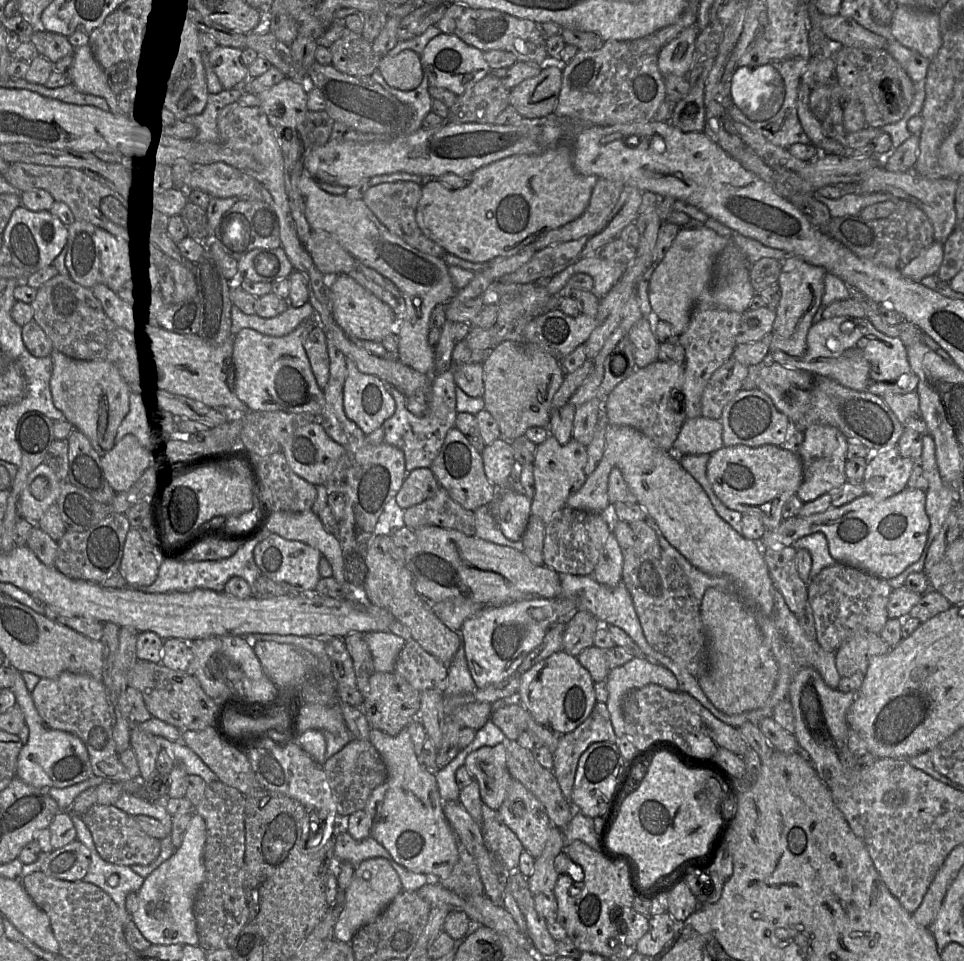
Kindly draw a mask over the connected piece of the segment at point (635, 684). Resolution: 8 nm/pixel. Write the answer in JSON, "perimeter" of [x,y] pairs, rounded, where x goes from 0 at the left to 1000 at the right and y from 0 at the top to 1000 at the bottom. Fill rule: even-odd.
{"perimeter":[[[658,684],[633,697],[629,710],[632,723],[628,733],[640,767],[648,765],[644,730],[654,719],[672,712],[682,712],[695,719],[703,718],[703,710],[697,699],[668,684]]]}

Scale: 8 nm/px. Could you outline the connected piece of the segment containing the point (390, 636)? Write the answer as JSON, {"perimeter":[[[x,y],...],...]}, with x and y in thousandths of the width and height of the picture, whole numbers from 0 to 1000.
{"perimeter":[[[405,657],[382,658],[378,660],[378,665],[387,685],[388,697],[408,699],[421,667]]]}

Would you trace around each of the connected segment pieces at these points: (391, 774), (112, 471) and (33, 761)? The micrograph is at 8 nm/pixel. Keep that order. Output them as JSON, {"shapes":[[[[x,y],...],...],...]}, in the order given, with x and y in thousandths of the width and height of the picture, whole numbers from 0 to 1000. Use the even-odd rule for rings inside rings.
{"shapes":[[[[422,757],[411,766],[386,758],[383,770],[401,800],[401,824],[387,854],[385,871],[421,904],[446,914],[463,915],[476,894],[475,872],[462,849],[452,804],[435,793]]],[[[130,453],[104,477],[115,508],[120,513],[133,510],[157,483],[157,473],[139,453]]],[[[22,700],[10,716],[17,725],[30,758],[29,772],[23,776],[18,791],[17,809],[37,820],[67,820],[86,814],[95,809],[92,785],[87,773],[80,766],[51,758],[39,743],[32,721],[29,719]]]]}

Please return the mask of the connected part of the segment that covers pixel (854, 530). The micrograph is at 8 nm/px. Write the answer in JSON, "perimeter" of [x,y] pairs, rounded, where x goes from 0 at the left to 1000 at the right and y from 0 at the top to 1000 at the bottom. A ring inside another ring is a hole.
{"perimeter":[[[940,507],[934,513],[917,520],[910,520],[904,515],[897,514],[874,527],[862,529],[853,534],[812,540],[806,549],[802,552],[795,550],[786,565],[790,572],[800,569],[813,569],[822,567],[829,560],[852,554],[857,558],[860,574],[868,585],[886,589],[911,601],[921,604],[950,585],[957,574],[965,548],[960,524],[961,512],[952,508]]]}

